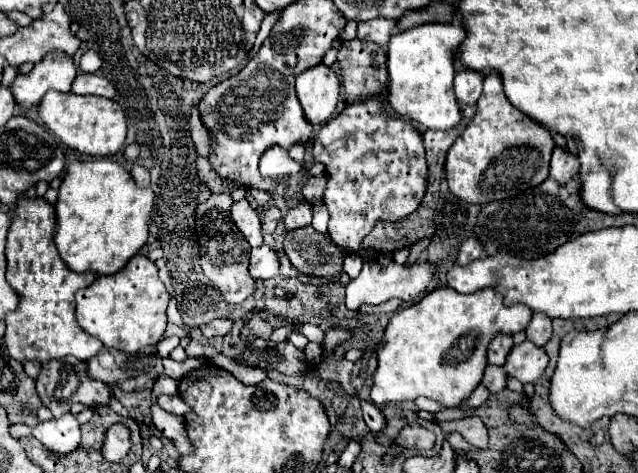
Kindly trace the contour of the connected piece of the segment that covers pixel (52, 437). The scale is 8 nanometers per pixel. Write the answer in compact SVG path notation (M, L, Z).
M66 414L38 424L32 430L32 436L52 456L68 456L80 446L80 424L76 422L74 414Z

